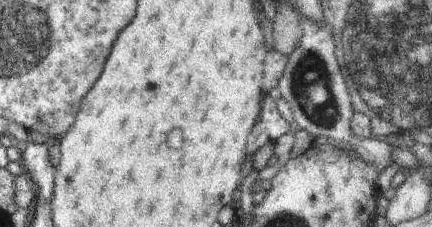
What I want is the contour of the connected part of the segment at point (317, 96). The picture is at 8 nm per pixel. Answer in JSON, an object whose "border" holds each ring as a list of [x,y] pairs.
{"border":[[[304,16],[300,21],[300,27],[304,35],[300,39],[300,45],[288,56],[286,69],[277,85],[278,91],[290,106],[294,116],[293,120],[298,123],[300,129],[312,133],[315,137],[327,137],[329,142],[349,146],[364,161],[374,165],[382,173],[394,164],[394,159],[392,159],[394,147],[374,138],[360,139],[351,132],[350,120],[354,113],[353,103],[335,56],[332,29],[325,21],[312,23]]]}

